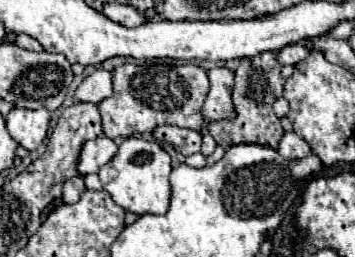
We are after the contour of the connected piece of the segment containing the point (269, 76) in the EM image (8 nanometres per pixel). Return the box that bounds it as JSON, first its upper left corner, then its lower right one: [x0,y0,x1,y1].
[208,51,284,149]

